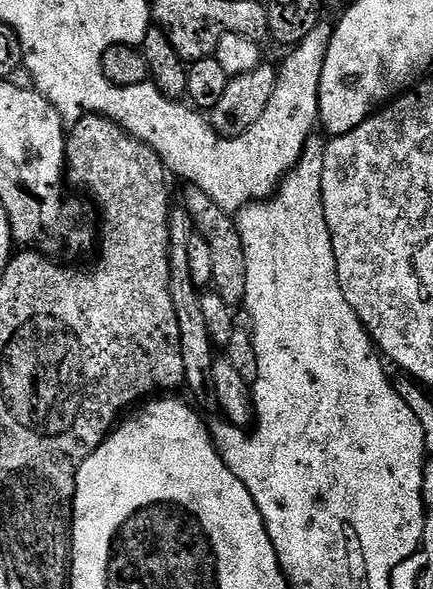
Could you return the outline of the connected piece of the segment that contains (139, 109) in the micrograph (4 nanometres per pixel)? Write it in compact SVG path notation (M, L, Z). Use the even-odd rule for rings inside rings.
M322 19L295 44L296 49L278 67L276 83L264 113L249 129L235 136L220 134L203 114L193 108L188 109L179 100L170 99L152 81L130 84L130 91L120 91L120 85L117 85L114 88L114 95L100 89L98 85L86 85L86 97L66 97L66 113L61 115L62 121L67 126L72 126L87 114L98 113L117 122L127 133L152 146L160 155L169 174L192 182L190 184L204 191L227 213L237 213L243 206L255 200L267 200L272 197L283 178L302 158L306 144L319 122L320 75L323 74L324 59L327 57L328 44L333 34L334 25Z

